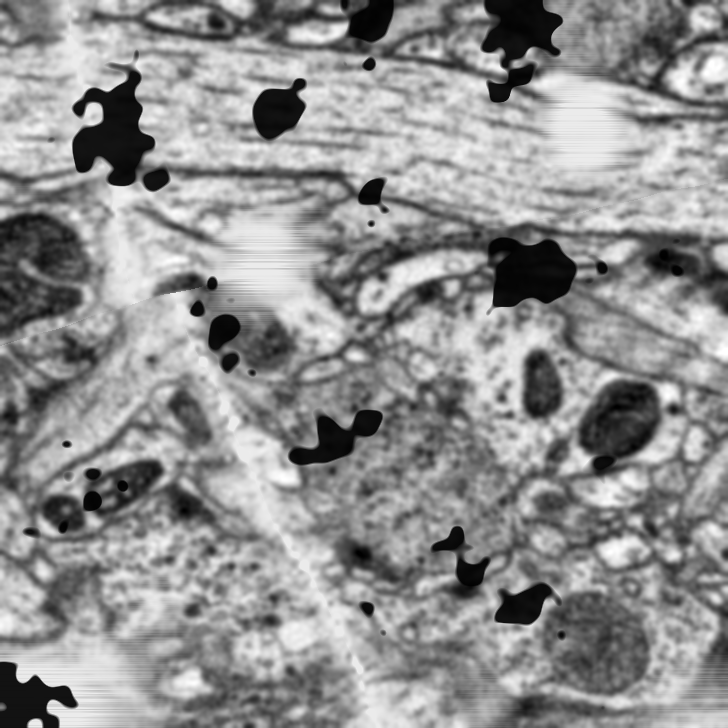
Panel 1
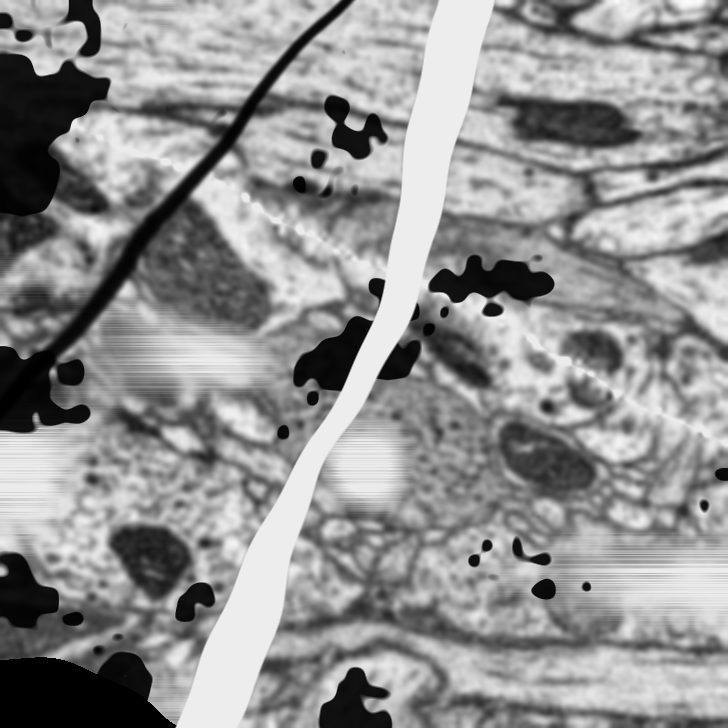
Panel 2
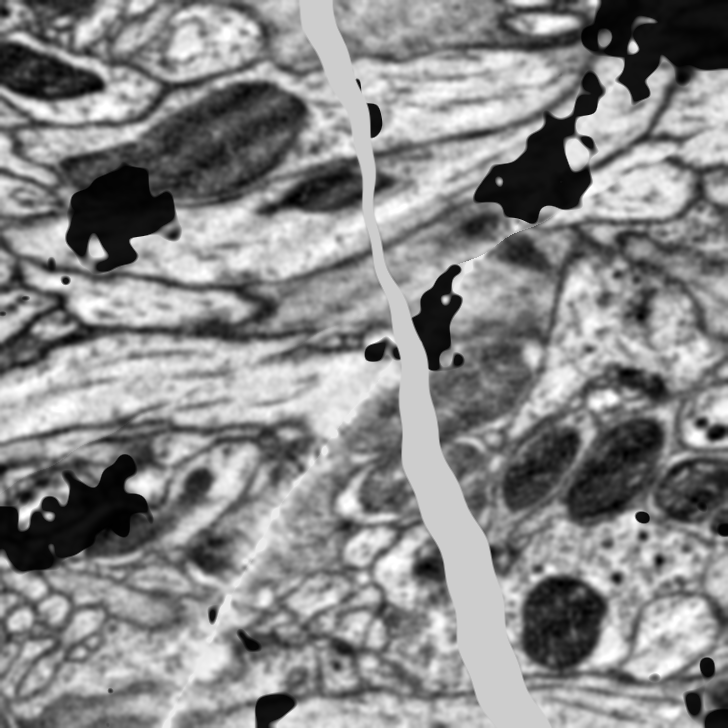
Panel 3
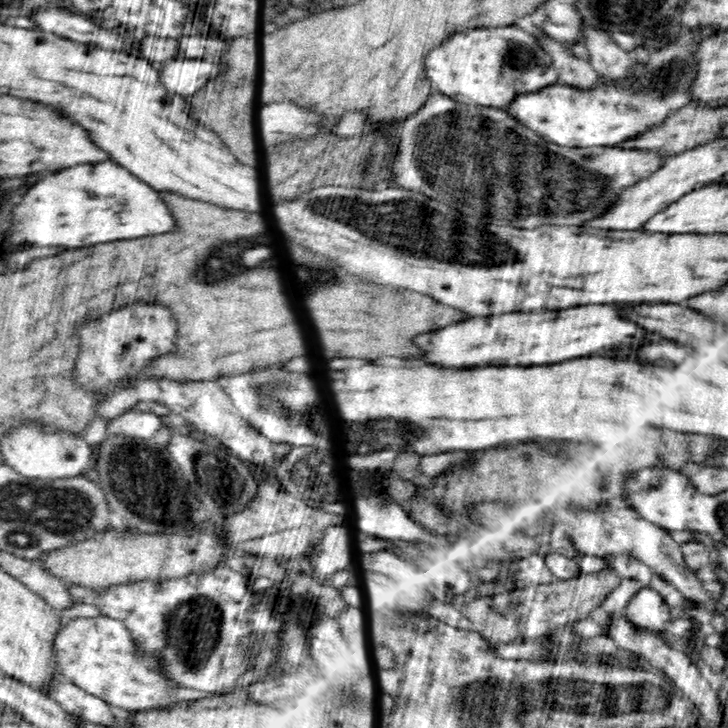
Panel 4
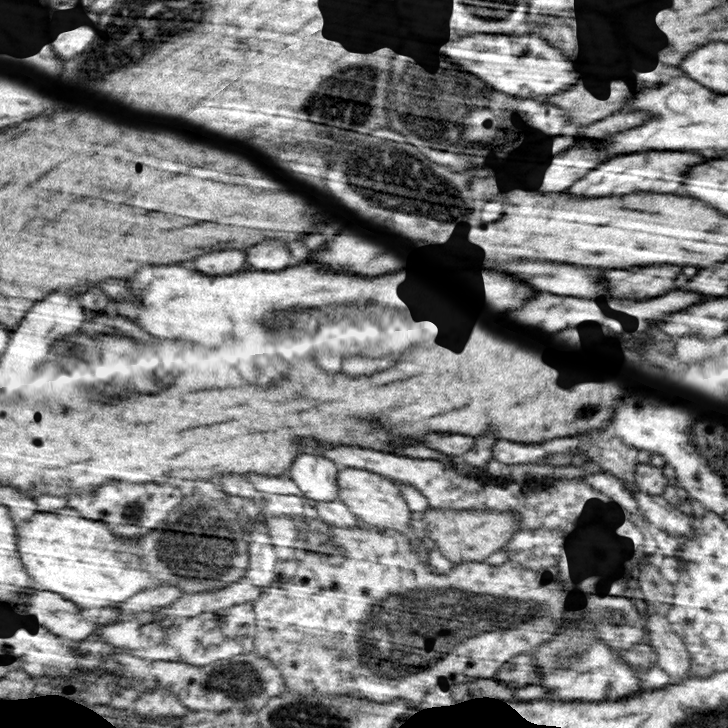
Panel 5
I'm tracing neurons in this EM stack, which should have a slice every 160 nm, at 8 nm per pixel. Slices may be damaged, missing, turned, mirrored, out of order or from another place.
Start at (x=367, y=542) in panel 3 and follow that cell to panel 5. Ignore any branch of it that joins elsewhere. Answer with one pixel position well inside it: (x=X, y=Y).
(x=317, y=477)

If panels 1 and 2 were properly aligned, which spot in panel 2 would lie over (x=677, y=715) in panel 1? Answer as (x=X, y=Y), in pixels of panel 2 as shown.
(x=668, y=672)

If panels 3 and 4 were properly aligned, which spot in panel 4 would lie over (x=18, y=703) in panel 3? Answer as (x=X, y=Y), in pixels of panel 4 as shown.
(x=692, y=692)

